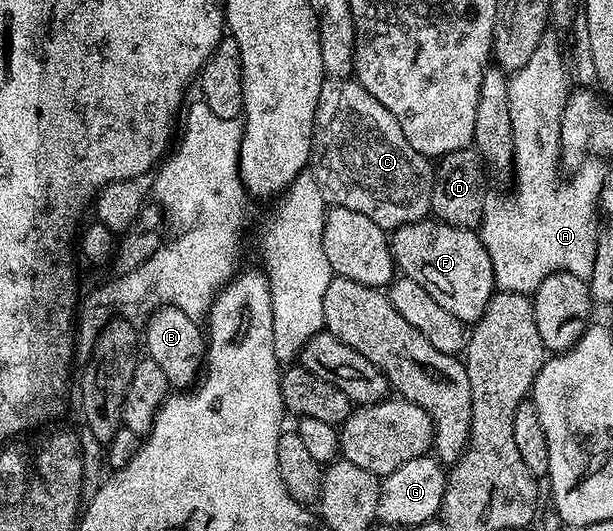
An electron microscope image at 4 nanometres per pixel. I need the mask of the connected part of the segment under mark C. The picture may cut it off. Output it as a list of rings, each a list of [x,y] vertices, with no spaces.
[[[353,77],[322,80],[314,118],[312,170],[327,205],[356,209],[383,229],[419,223],[431,214],[435,164],[408,145],[400,121]]]

